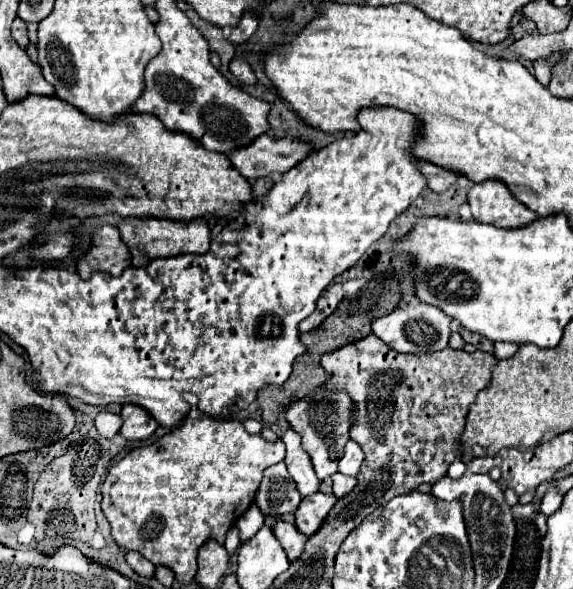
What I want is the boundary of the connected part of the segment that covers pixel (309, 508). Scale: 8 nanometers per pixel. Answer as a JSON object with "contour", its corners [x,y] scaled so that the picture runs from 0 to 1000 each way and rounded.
{"contour":[[[550,837],[543,844],[532,844],[522,857],[522,864],[515,868],[515,891],[522,898],[522,905],[529,905],[532,912],[550,908],[571,871],[581,864],[581,857],[588,854],[585,840],[567,840],[567,837]]]}

